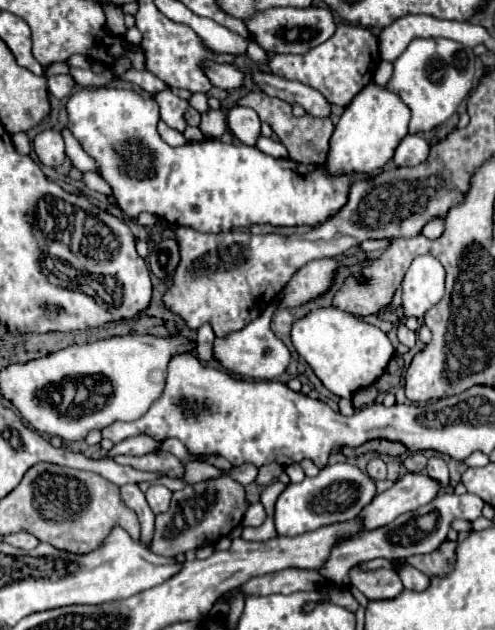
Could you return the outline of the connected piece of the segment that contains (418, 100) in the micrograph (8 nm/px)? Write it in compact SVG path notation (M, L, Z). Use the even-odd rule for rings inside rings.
M413 39L409 47L393 61L393 75L385 89L401 97L411 109L409 133L431 131L445 123L467 97L475 77L475 53L451 39Z

